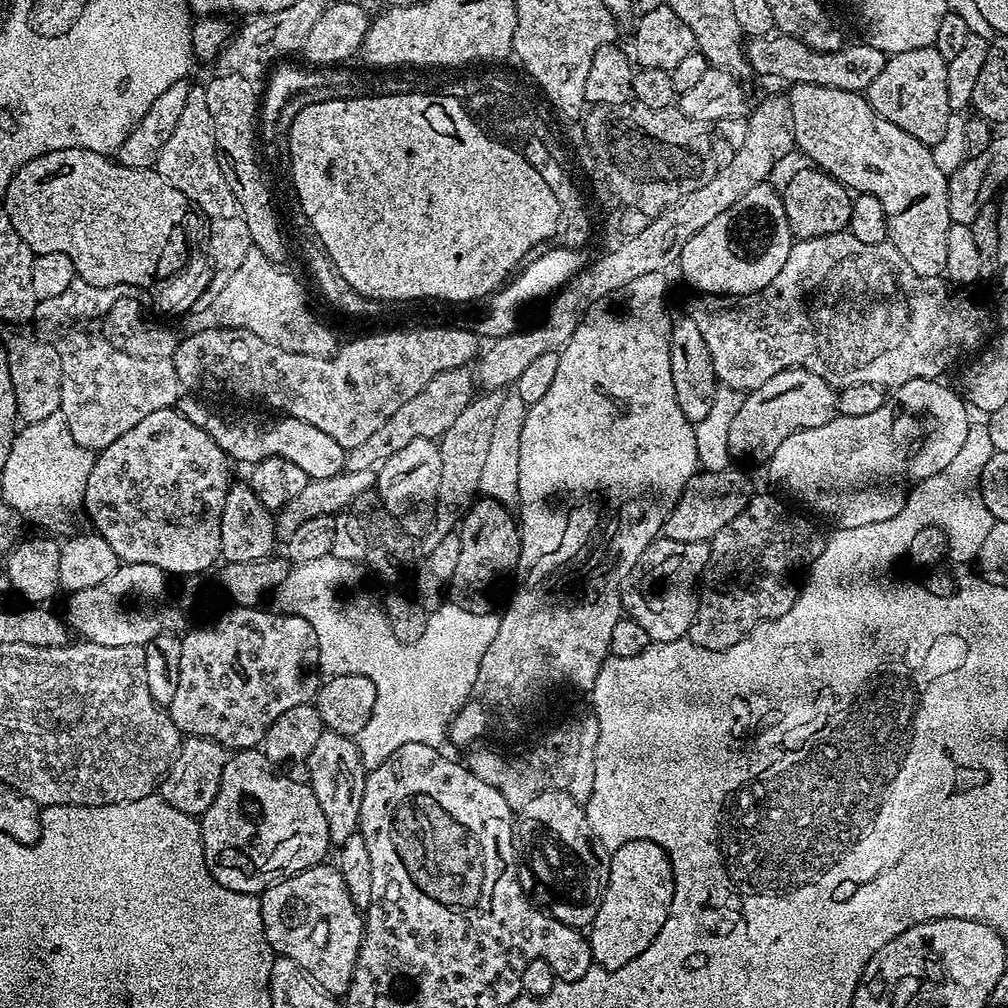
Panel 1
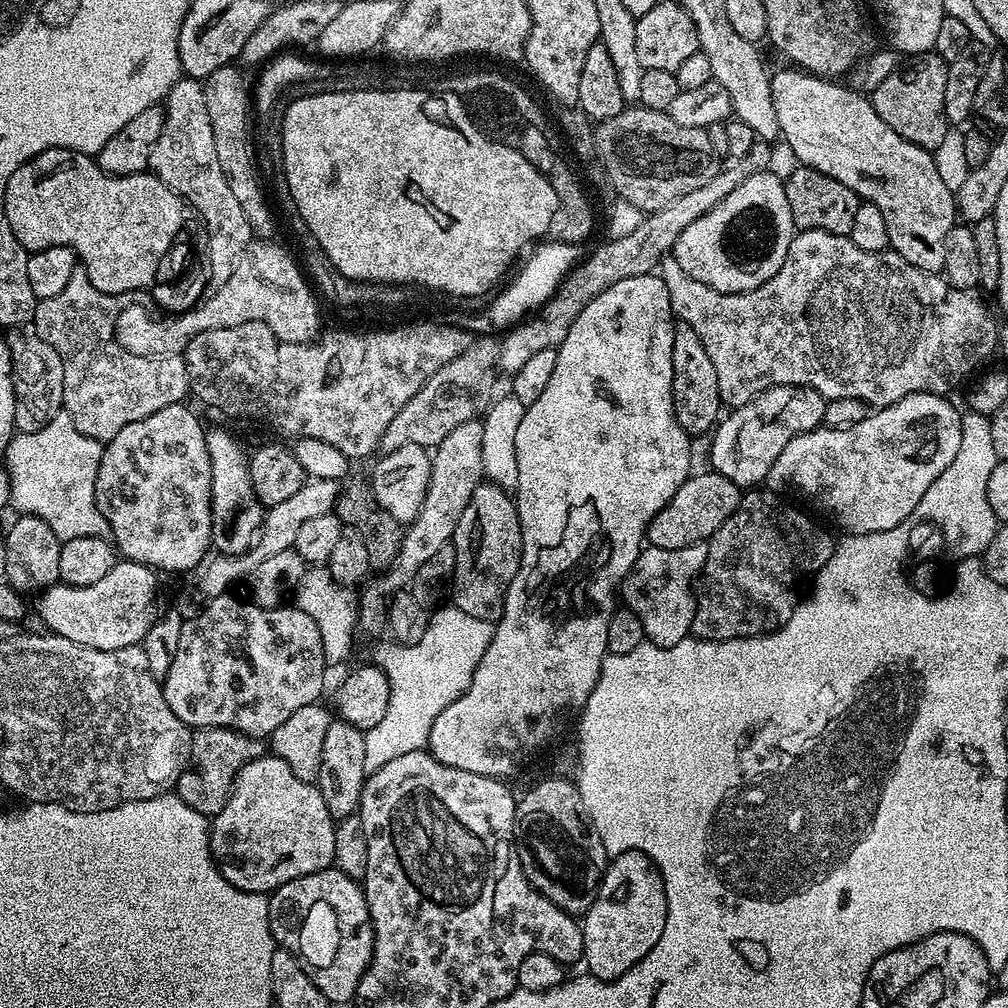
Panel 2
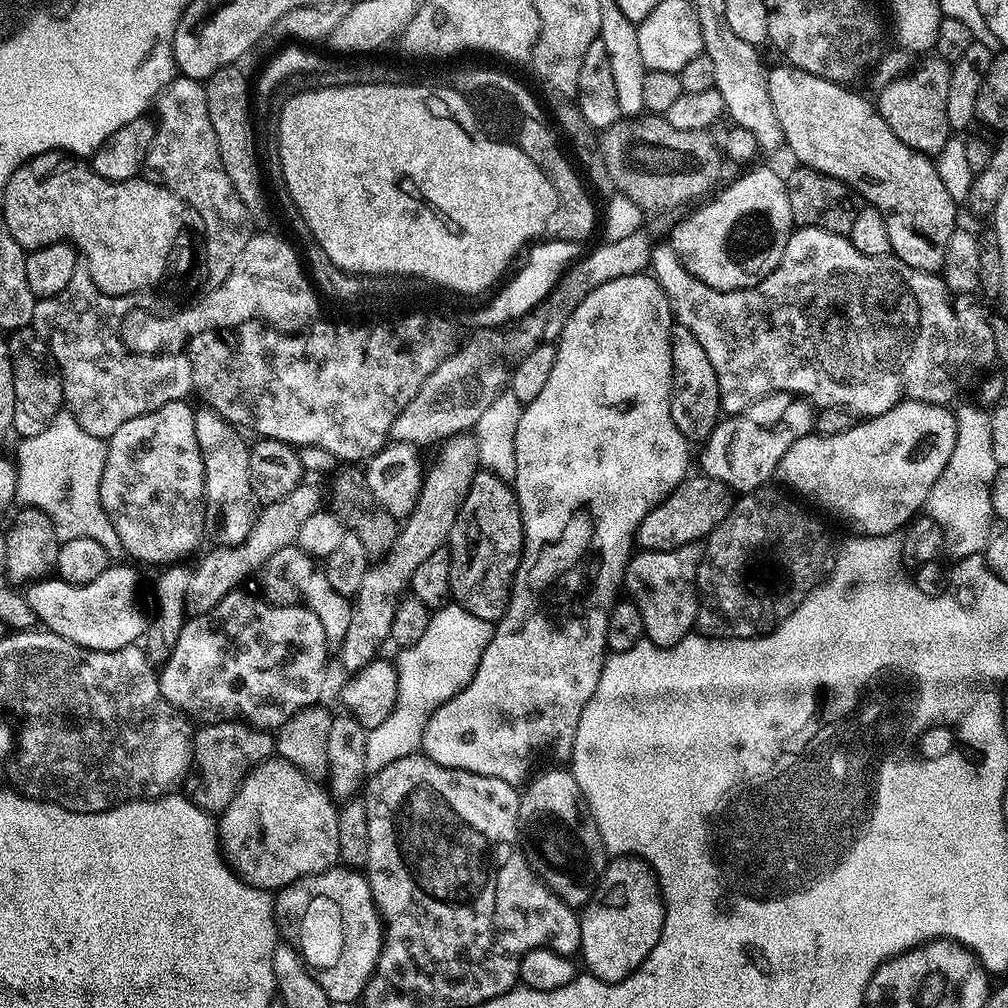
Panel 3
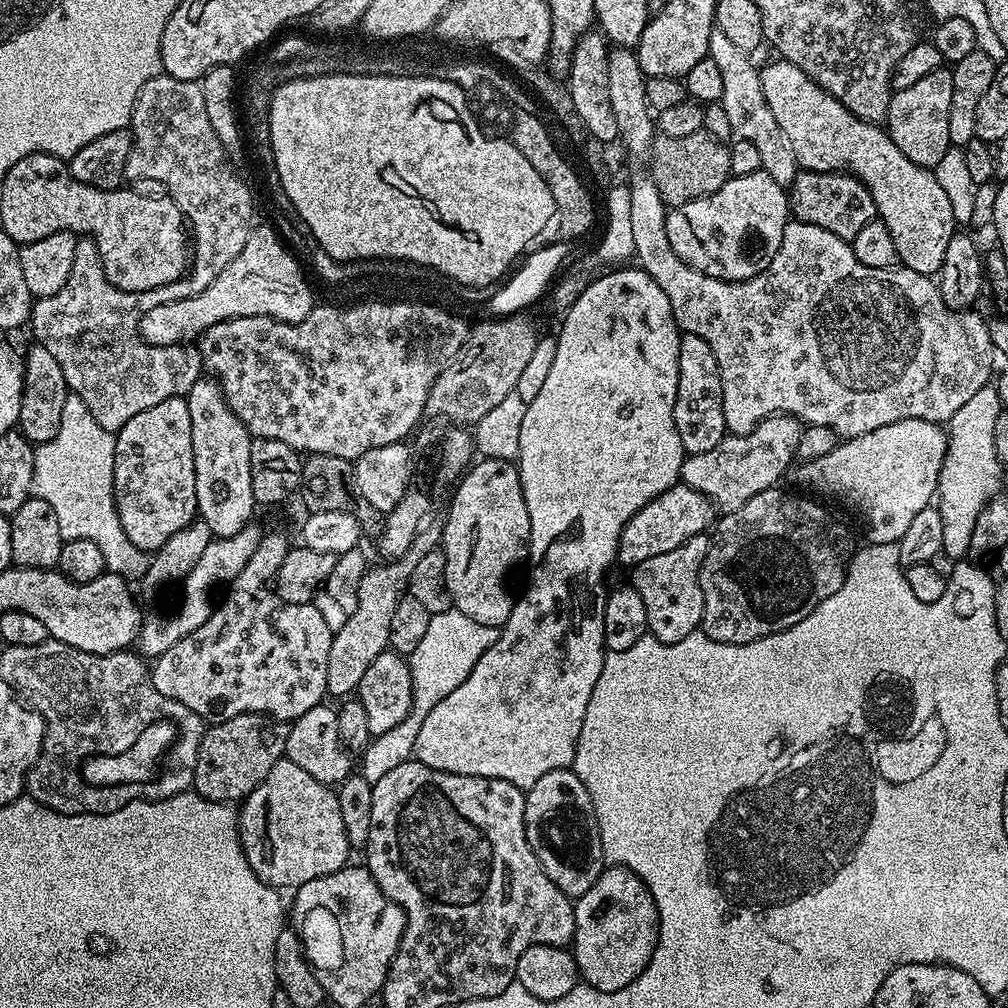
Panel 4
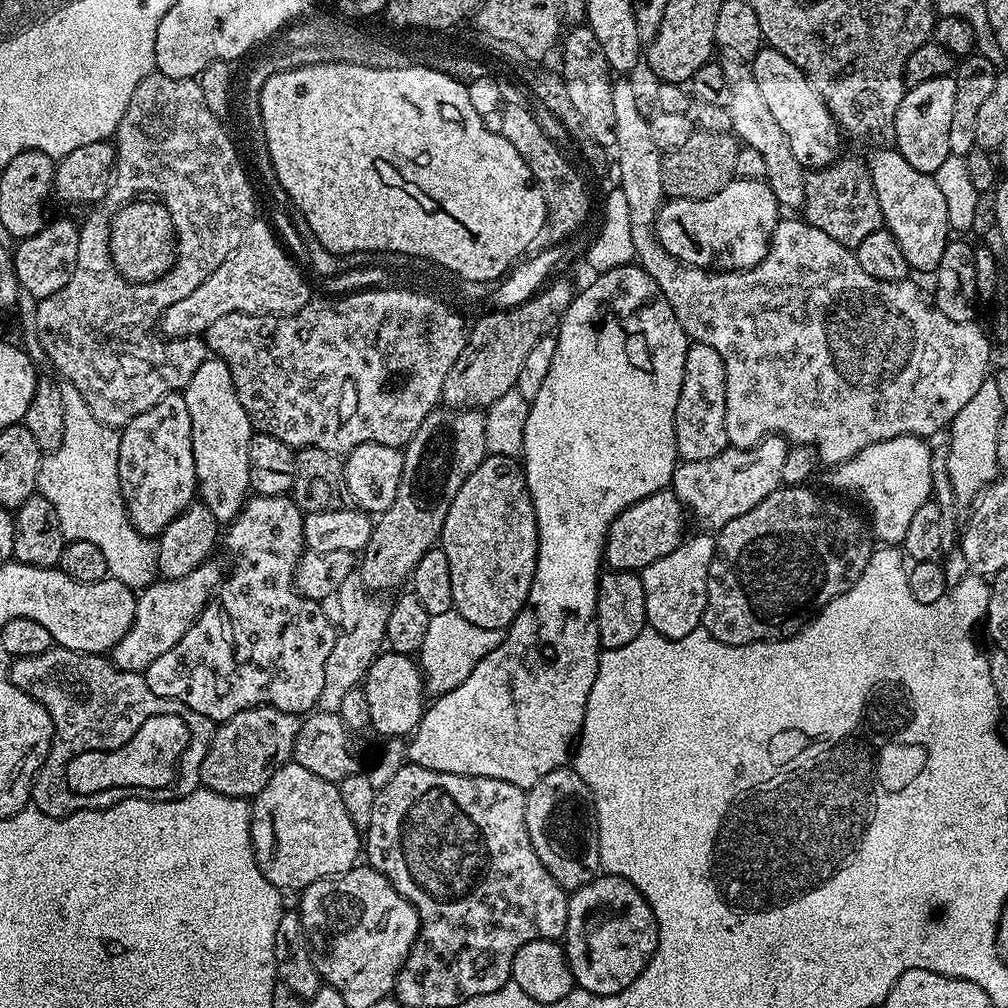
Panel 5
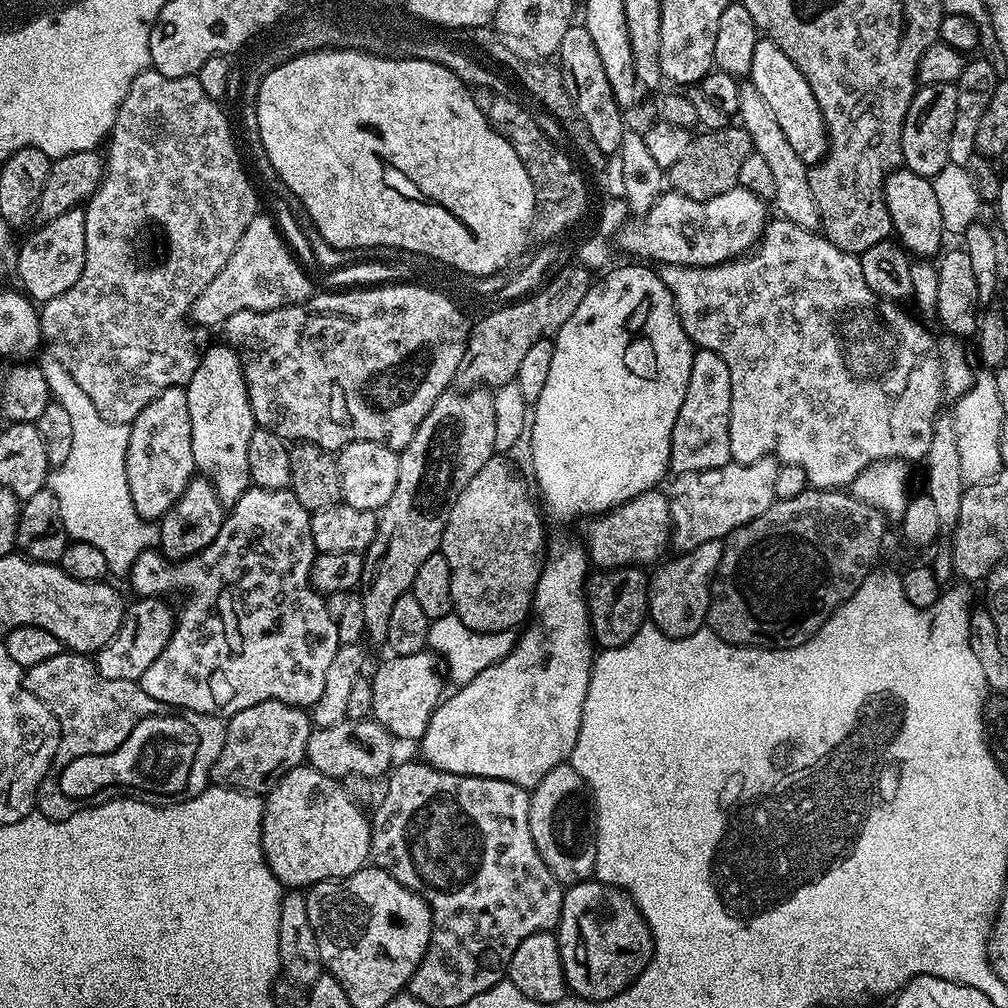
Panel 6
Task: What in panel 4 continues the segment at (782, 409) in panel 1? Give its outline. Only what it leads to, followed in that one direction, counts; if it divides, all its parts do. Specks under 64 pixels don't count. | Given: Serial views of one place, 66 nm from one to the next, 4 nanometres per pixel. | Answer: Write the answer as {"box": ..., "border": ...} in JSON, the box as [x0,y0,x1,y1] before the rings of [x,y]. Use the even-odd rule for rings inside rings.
{"box":[680,416,801,513],"border":[[[767,416],[745,436],[728,434],[722,442],[718,442],[718,446],[714,446],[714,450],[685,455],[684,465],[680,468],[680,480],[708,497],[721,513],[738,510],[738,506],[746,506],[754,494],[781,483],[780,475],[788,467],[793,467],[792,455],[800,444],[800,428],[801,421],[794,416]]]}

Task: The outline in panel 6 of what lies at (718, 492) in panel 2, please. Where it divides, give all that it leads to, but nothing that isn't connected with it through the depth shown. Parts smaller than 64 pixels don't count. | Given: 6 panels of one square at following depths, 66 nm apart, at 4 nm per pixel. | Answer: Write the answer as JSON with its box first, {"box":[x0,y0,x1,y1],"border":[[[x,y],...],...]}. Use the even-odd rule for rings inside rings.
{"box":[586,490,672,570],"border":[[[660,490],[643,492],[611,512],[595,517],[589,523],[592,525],[588,528],[586,539],[589,561],[600,570],[655,565],[665,555],[663,552],[670,548],[672,515],[668,501],[669,497],[665,493],[663,496]]]}

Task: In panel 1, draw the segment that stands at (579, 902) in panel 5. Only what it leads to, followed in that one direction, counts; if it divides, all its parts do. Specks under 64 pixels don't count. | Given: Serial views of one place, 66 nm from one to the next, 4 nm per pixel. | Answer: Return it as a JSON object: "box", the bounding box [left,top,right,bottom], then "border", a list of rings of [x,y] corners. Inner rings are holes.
{"box":[587,840,674,972],"border":[[[645,840],[618,846],[618,850],[610,853],[606,894],[587,933],[593,965],[613,972],[626,966],[626,962],[634,962],[634,958],[654,942],[658,930],[662,930],[673,898],[674,874],[667,848]]]}

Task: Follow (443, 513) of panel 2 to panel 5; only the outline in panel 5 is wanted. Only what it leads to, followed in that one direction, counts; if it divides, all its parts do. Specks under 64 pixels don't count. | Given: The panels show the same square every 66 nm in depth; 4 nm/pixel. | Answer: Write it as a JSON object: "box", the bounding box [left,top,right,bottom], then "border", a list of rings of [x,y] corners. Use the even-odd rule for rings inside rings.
{"box":[318,599,389,713],"border":[[[369,599],[358,626],[343,629],[337,635],[334,650],[330,650],[330,658],[326,658],[326,678],[322,681],[322,694],[318,694],[319,711],[339,713],[343,696],[350,690],[361,687],[368,667],[385,647],[389,605],[380,600],[383,599]]]}

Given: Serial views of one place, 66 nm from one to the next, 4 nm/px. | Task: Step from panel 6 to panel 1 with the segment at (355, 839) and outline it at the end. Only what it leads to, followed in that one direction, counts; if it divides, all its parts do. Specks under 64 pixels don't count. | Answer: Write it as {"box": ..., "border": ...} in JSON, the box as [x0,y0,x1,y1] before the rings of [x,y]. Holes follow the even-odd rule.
{"box":[198,747,332,893],"border":[[[259,747],[229,755],[218,798],[210,802],[210,810],[198,823],[210,874],[235,892],[262,893],[271,884],[321,863],[332,844],[311,784],[291,780],[264,757]]]}

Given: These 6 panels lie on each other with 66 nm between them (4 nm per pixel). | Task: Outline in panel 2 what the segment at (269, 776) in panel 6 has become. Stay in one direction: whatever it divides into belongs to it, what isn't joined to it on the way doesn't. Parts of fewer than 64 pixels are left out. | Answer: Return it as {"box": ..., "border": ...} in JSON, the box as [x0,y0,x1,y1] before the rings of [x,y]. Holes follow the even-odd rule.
{"box":[175,728,265,818],"border":[[[198,728],[192,733],[192,754],[187,768],[176,780],[175,795],[180,797],[190,810],[198,810],[205,818],[217,816],[230,798],[236,775],[247,760],[257,760],[265,755],[263,739],[253,738],[232,728]]]}

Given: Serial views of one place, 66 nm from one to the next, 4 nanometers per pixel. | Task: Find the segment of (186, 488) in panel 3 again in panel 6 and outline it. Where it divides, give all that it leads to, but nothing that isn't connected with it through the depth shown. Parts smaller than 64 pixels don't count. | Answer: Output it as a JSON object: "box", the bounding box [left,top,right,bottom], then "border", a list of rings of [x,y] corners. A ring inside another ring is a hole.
{"box":[126,388,195,521],"border":[[[164,388],[162,394],[158,394],[158,398],[154,398],[154,402],[150,402],[150,406],[146,406],[146,410],[142,410],[142,414],[138,414],[130,425],[130,442],[126,446],[126,482],[130,486],[134,510],[138,510],[144,520],[159,521],[170,510],[170,506],[178,502],[195,472],[187,391],[184,388]]]}

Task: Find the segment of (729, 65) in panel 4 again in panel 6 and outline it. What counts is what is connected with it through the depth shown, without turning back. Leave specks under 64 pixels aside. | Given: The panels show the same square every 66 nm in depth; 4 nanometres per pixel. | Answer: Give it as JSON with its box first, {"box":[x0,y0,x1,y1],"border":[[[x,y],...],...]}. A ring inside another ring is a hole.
{"box":[738,82,820,230],"border":[[[744,82],[740,85],[740,97],[738,98],[738,124],[739,127],[750,134],[753,152],[762,154],[762,159],[770,166],[772,177],[774,177],[774,194],[776,195],[774,207],[777,208],[779,215],[783,219],[794,222],[803,228],[813,230],[820,227],[820,215],[814,206],[814,196],[810,194],[808,185],[809,165],[794,154],[790,141],[786,134],[782,134],[782,126],[778,126],[778,118],[774,118],[770,106],[766,106],[766,98],[758,94],[758,90],[751,82]]]}

